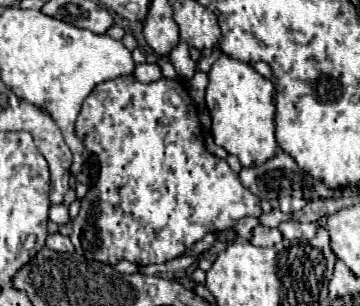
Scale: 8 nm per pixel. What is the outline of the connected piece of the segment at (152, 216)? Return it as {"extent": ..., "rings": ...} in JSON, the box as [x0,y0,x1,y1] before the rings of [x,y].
{"extent":[70,75,262,265],"rings":[[[126,75],[126,77],[118,77],[118,79],[104,81],[104,83],[96,85],[94,91],[82,103],[82,111],[80,111],[78,121],[76,121],[76,133],[84,141],[86,149],[92,151],[100,161],[98,181],[96,181],[96,185],[92,189],[88,189],[84,199],[80,199],[80,213],[72,221],[72,235],[70,235],[74,251],[84,255],[84,257],[88,257],[88,259],[94,259],[94,261],[100,261],[100,263],[108,263],[108,265],[114,265],[114,263],[118,263],[122,259],[126,259],[130,263],[136,263],[136,265],[166,263],[166,261],[172,261],[174,257],[180,257],[184,253],[184,249],[192,247],[196,241],[200,241],[202,237],[206,237],[212,231],[230,229],[230,227],[236,225],[238,219],[248,217],[248,215],[254,215],[254,217],[262,215],[260,199],[254,193],[250,193],[248,189],[244,189],[244,185],[240,183],[238,173],[234,173],[224,159],[218,159],[218,157],[214,157],[214,155],[210,155],[206,151],[196,107],[192,103],[190,95],[186,93],[186,89],[176,79],[164,79],[162,77],[162,79],[154,81],[154,83],[140,83],[136,77]]]}

